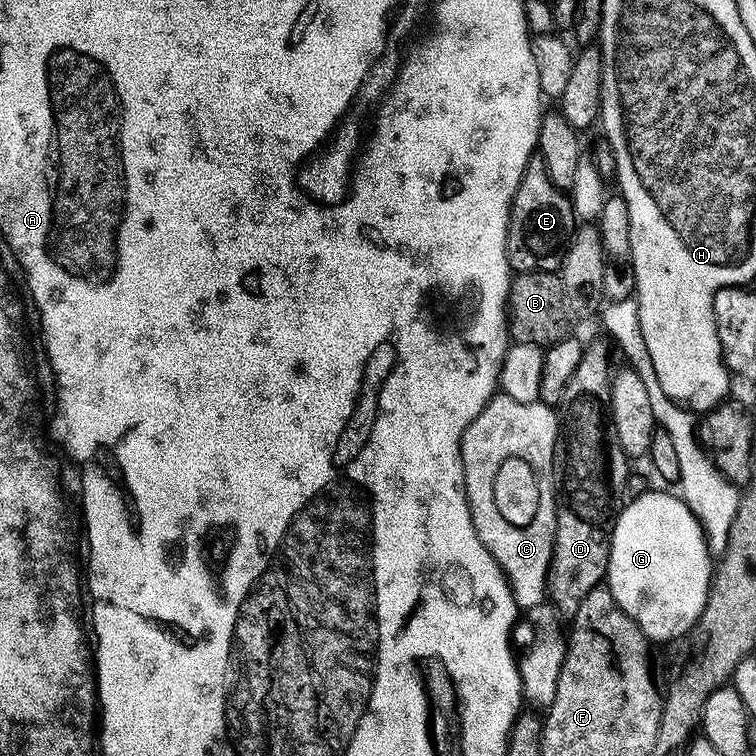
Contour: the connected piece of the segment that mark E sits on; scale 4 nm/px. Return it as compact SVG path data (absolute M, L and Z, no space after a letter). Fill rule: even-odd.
M533 154L526 162L518 190L512 199L512 209L508 212L508 237L504 254L513 273L555 273L577 227L578 216L573 212L571 199L548 177L544 159Z

